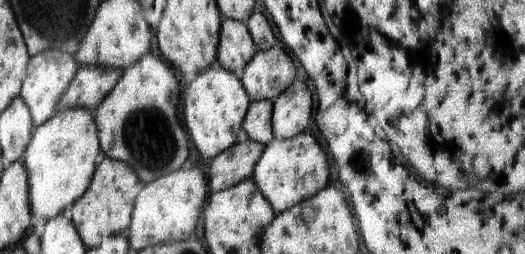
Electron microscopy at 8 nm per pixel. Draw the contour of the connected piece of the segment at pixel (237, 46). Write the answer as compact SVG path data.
M221 19L216 60L239 79L248 61L256 54L256 47L247 23Z

